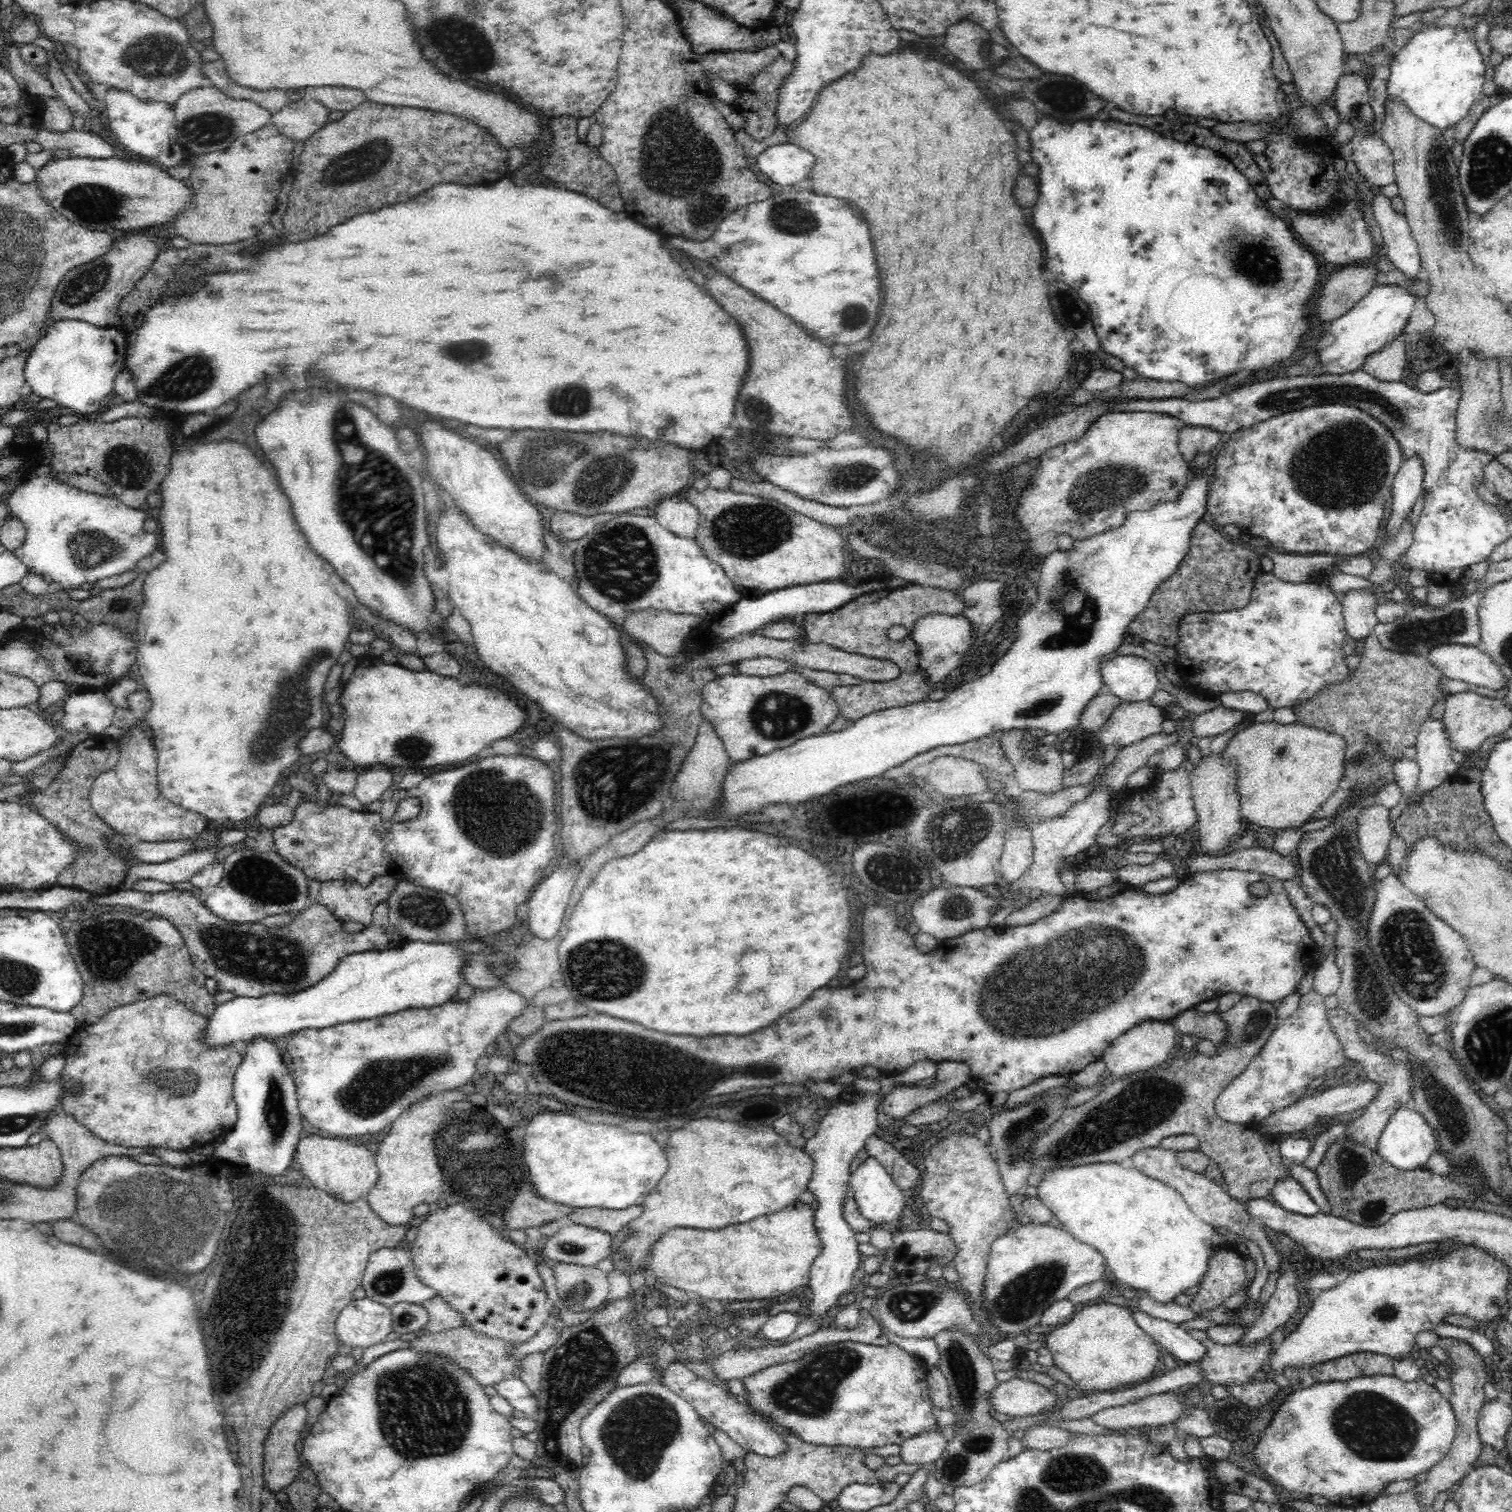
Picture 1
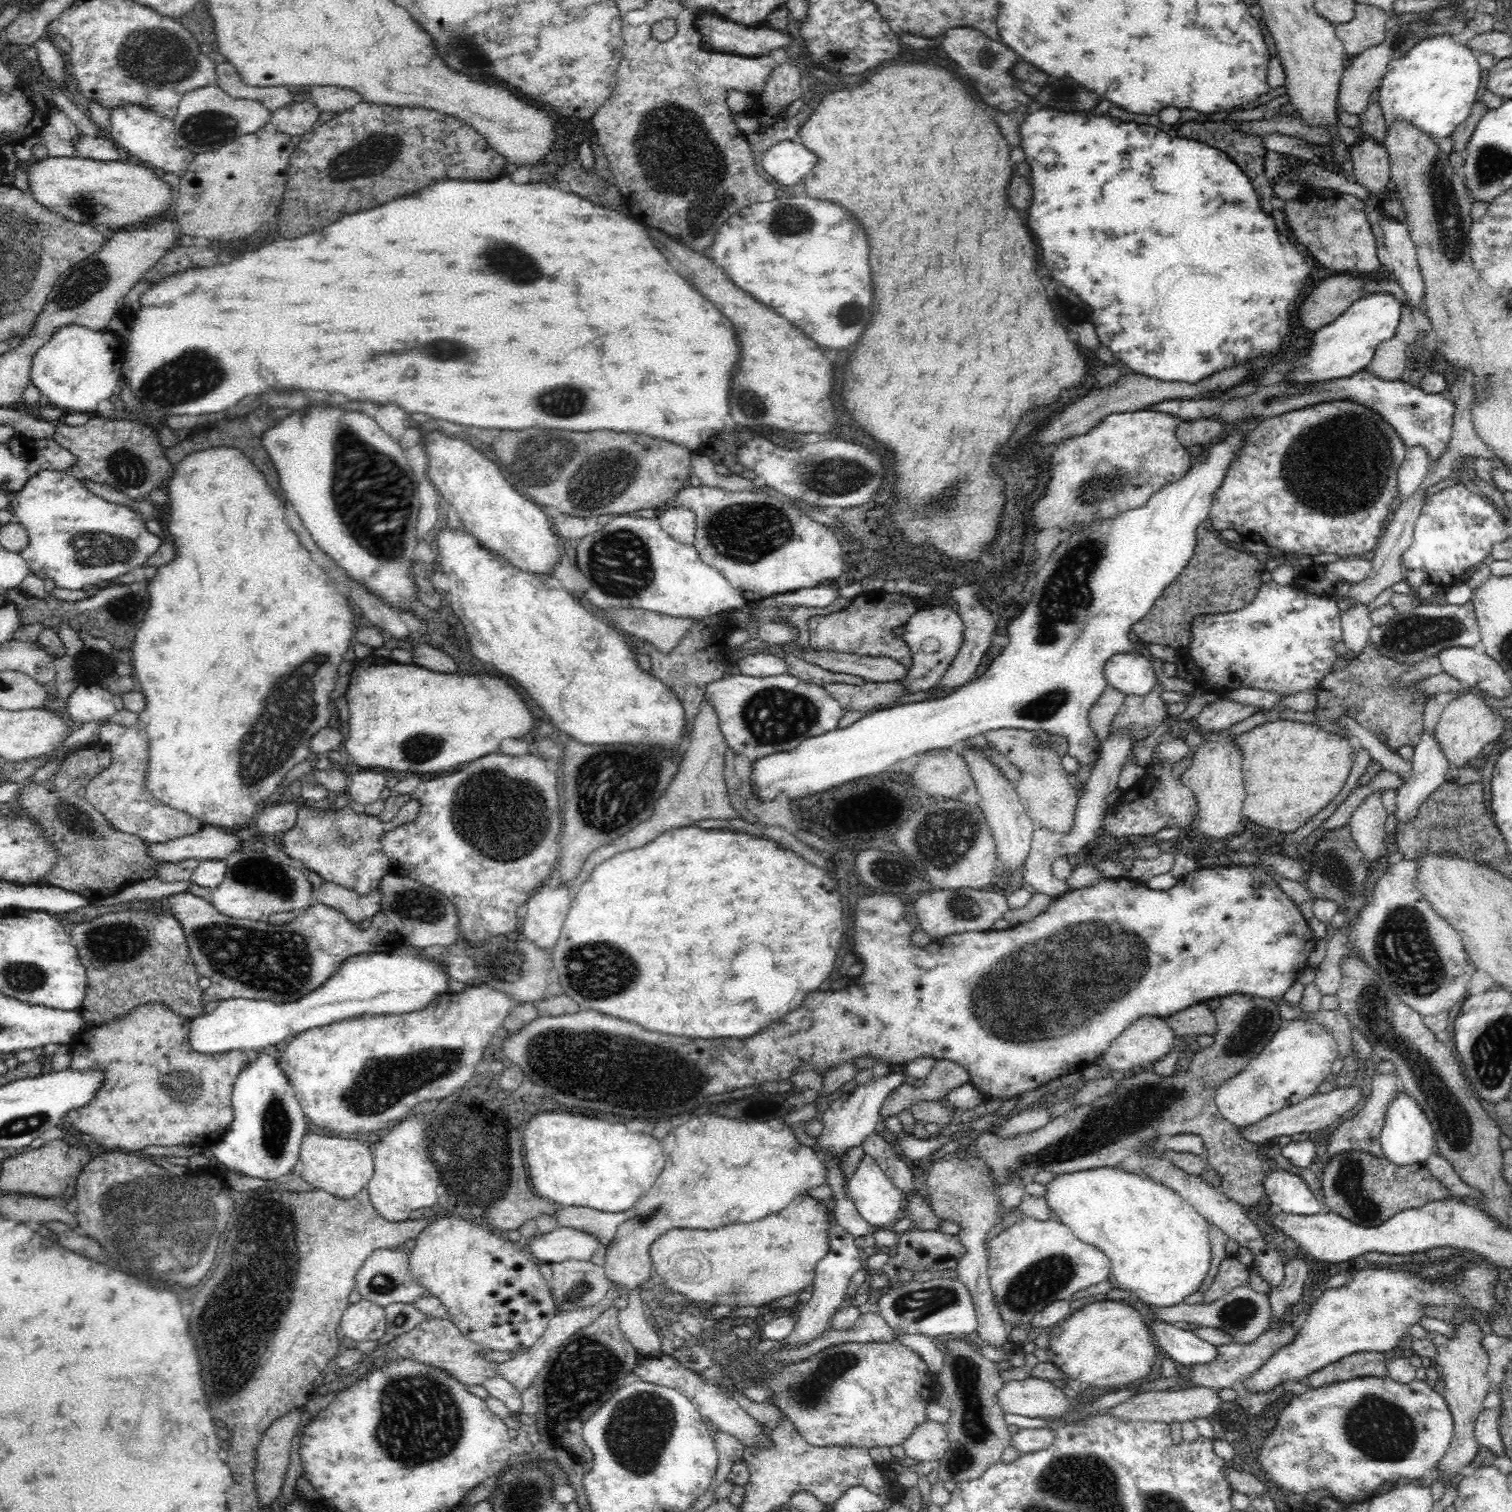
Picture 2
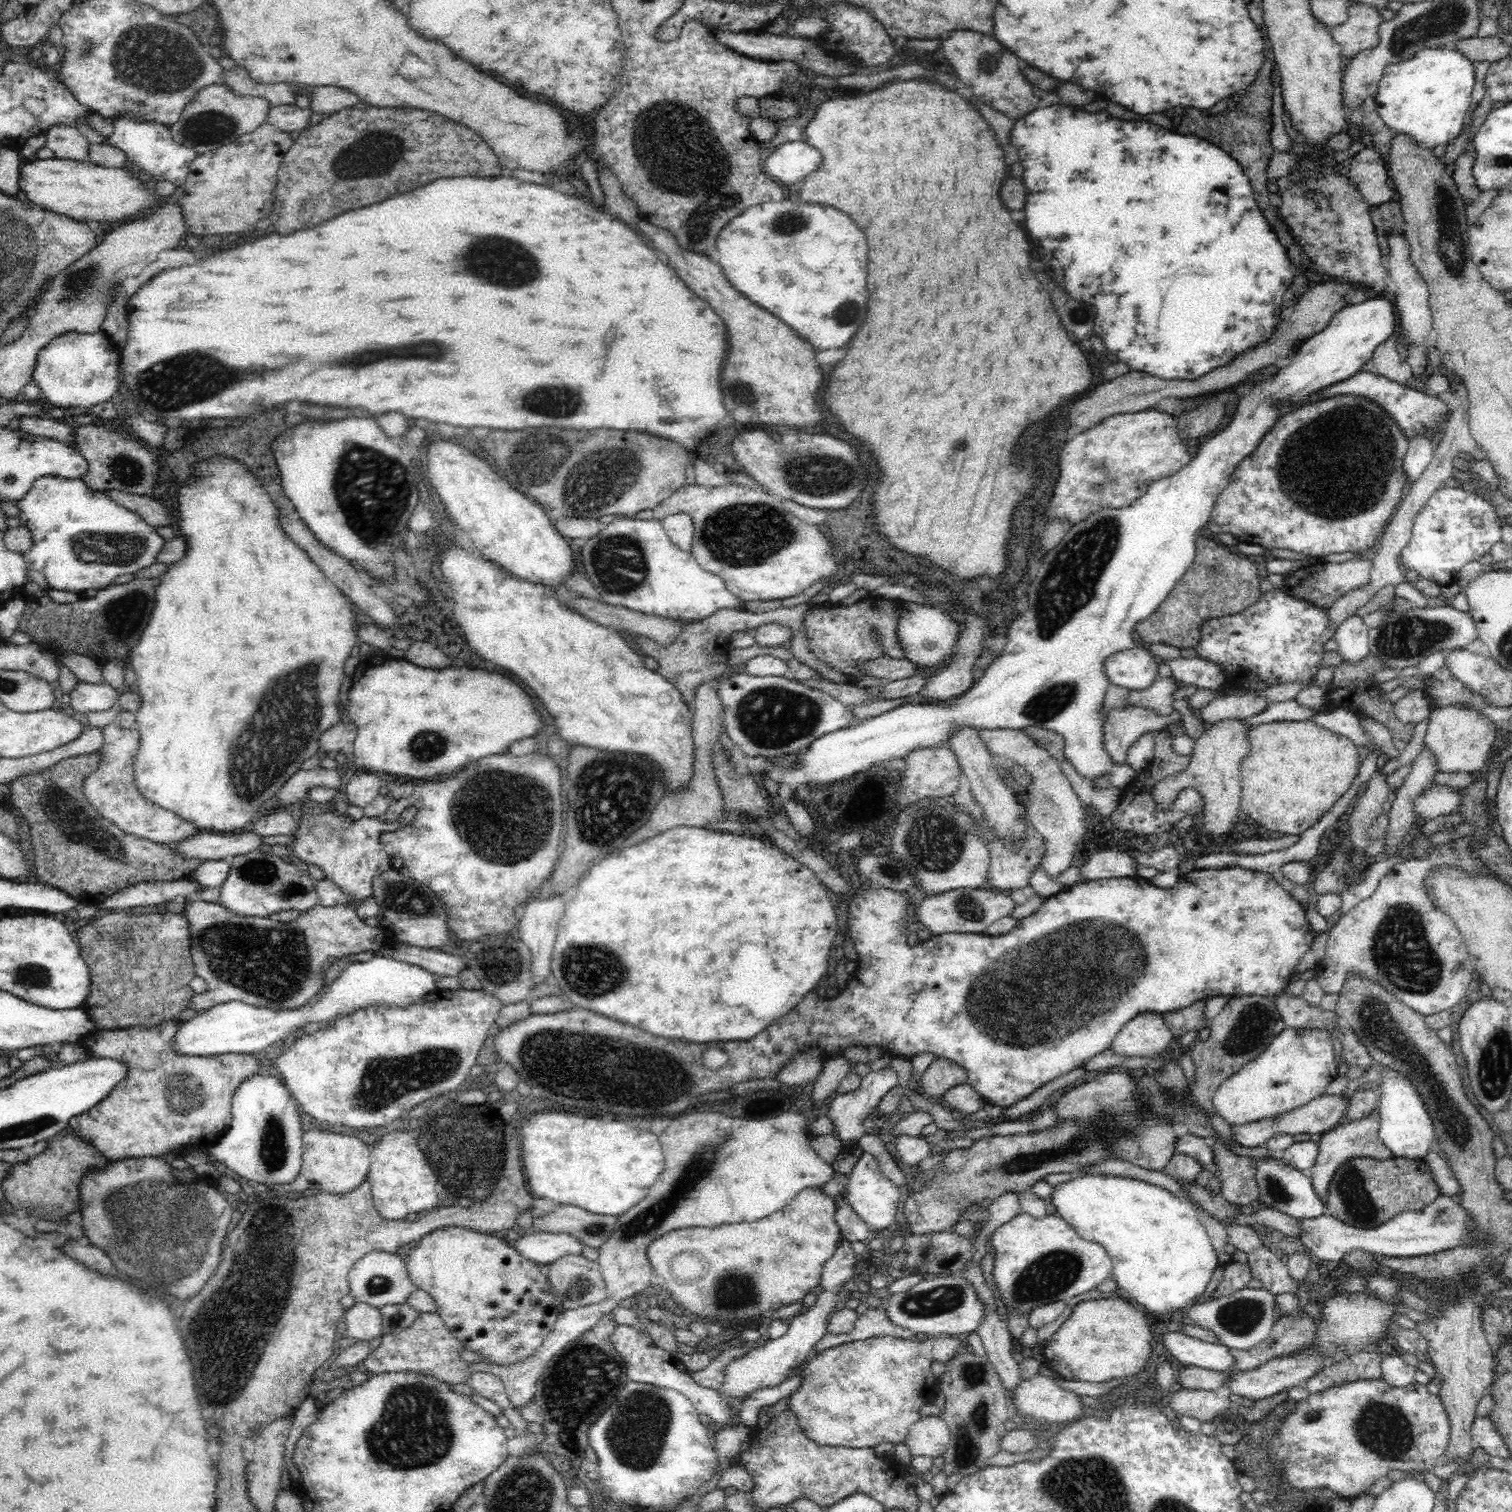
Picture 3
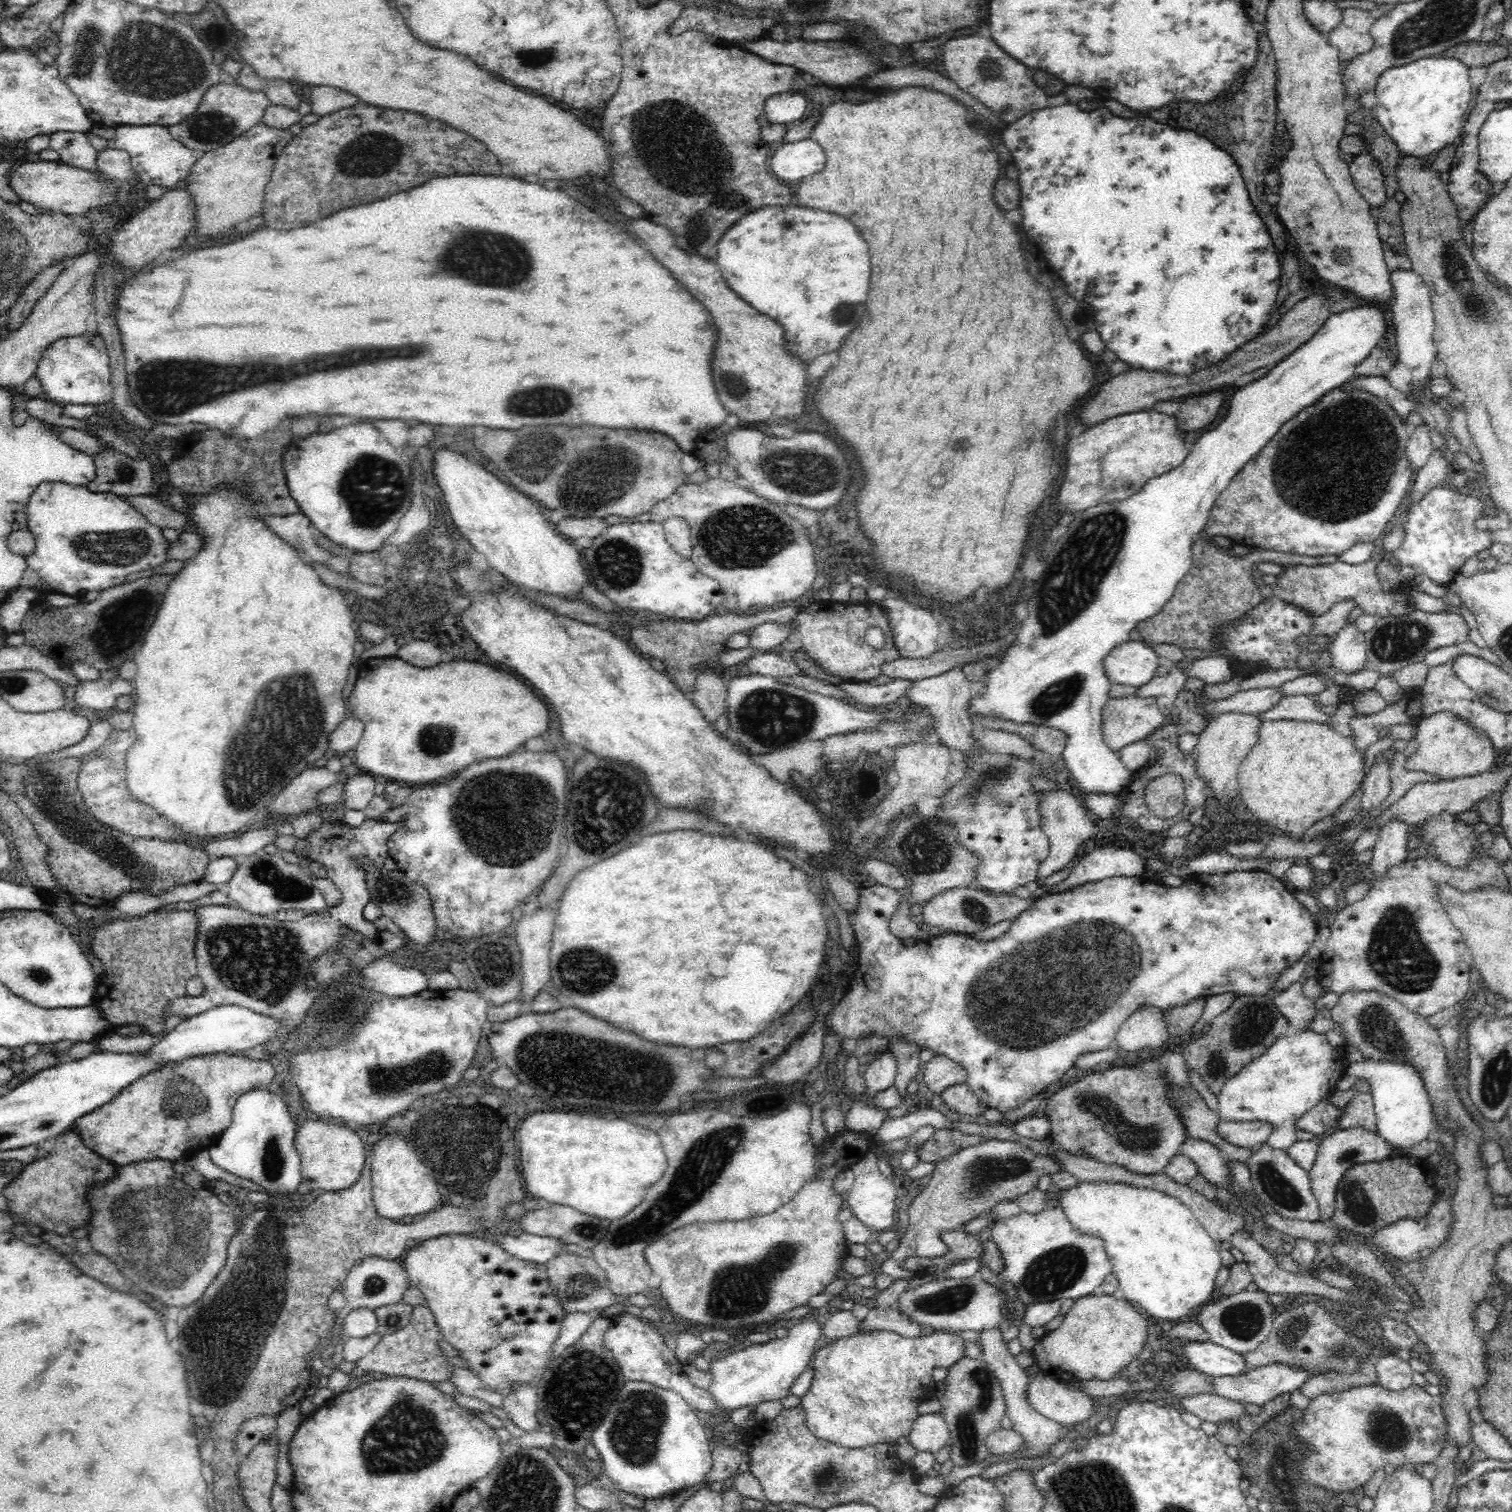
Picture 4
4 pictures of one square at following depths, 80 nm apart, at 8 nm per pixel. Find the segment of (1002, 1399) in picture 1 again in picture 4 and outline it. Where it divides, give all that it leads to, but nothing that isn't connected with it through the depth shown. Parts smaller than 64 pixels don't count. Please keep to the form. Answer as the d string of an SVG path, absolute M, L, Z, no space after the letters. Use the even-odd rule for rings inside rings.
M1040 1371L1030 1378L1027 1399L1037 1414L1060 1425L1078 1424L1092 1414L1093 1400Z

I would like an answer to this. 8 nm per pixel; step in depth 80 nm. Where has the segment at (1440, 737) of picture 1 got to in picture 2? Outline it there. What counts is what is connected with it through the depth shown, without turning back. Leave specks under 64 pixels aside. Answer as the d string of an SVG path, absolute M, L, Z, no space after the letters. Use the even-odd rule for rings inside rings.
M1428 728L1423 731L1420 740L1414 746L1414 755L1411 758L1411 777L1399 788L1397 788L1396 818L1399 822L1408 822L1416 816L1422 803L1428 796L1434 795L1435 790L1443 785L1446 780L1446 773L1451 764L1439 748L1439 742L1435 740L1435 728Z

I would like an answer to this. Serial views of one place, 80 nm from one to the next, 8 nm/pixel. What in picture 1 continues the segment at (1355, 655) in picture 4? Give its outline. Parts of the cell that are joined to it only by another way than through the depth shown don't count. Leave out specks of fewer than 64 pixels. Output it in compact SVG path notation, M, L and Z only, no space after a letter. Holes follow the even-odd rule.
M1360 588L1339 595L1347 635L1357 640L1358 645L1361 645L1374 626L1379 623L1376 616L1378 606L1376 593L1369 588Z

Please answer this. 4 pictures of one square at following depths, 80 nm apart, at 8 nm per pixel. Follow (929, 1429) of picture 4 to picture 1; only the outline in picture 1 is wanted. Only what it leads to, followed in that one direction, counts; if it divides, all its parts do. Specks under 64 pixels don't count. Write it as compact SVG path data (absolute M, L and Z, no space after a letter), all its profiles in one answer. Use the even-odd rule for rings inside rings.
M939 1430L924 1432L920 1436L906 1439L900 1445L900 1463L919 1465L935 1463L946 1445L946 1439Z

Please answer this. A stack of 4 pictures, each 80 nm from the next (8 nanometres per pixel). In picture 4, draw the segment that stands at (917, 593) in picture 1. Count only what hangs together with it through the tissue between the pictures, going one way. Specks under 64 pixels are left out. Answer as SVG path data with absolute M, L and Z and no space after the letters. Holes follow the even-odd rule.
M815 600L807 607L801 608L789 632L788 638L782 643L785 655L806 654L822 670L831 672L834 676L842 676L862 688L870 678L876 678L881 674L881 661L893 661L901 657L889 628L888 615L878 602L871 600L856 605L835 603L832 600ZM870 626L878 626L882 629L886 643L881 650L874 649L864 639L864 634Z

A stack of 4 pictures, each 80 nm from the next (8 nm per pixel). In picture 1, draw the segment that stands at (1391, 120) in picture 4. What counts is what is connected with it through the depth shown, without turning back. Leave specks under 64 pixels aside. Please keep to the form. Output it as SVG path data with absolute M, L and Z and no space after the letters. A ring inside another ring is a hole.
M1420 24L1405 46L1393 58L1387 81L1386 100L1389 104L1404 104L1421 121L1437 129L1446 130L1448 126L1460 122L1470 107L1482 94L1482 86L1486 82L1486 64L1483 55L1475 43L1474 36L1469 36L1465 24L1456 26L1438 24Z

